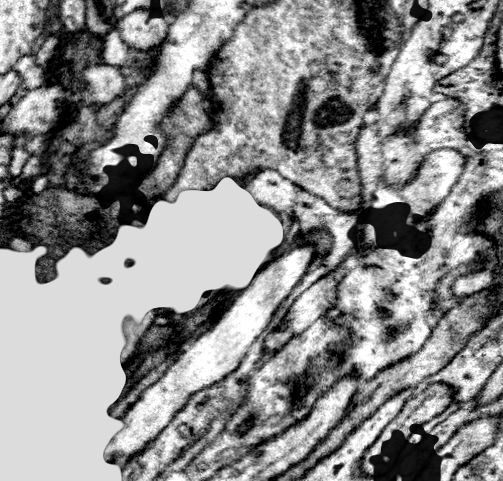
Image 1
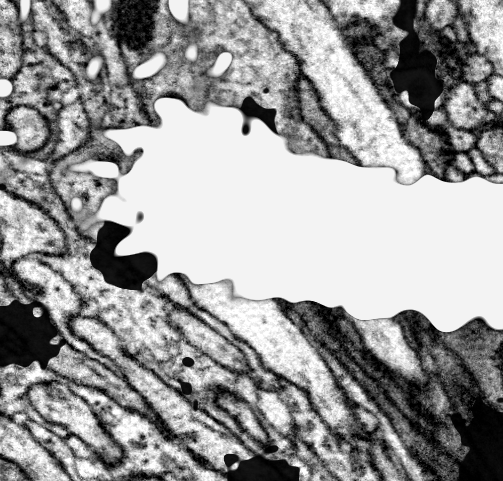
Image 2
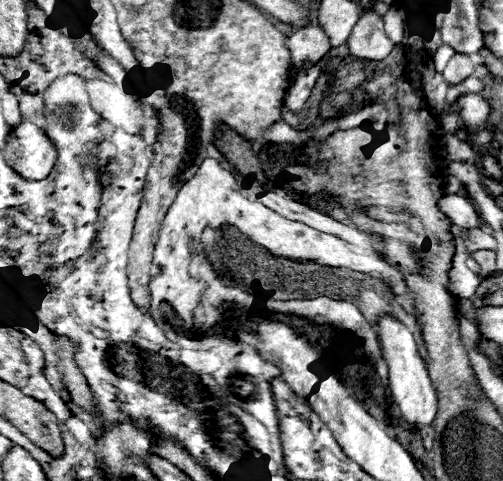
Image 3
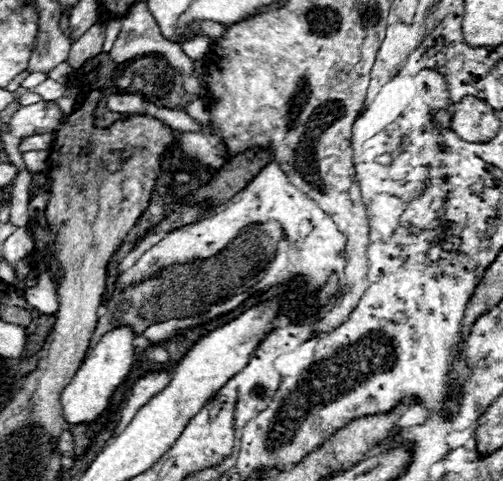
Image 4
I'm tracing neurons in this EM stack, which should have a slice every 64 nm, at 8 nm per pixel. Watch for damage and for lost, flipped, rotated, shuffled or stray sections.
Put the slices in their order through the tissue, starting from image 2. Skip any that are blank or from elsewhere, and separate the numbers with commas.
2, 1, 4, 3

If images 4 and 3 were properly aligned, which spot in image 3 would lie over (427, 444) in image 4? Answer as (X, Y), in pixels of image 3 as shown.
(96, 432)

